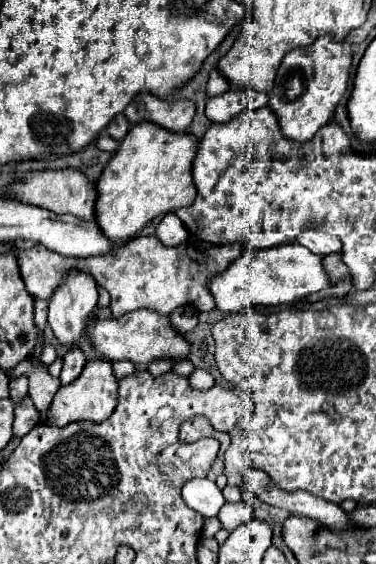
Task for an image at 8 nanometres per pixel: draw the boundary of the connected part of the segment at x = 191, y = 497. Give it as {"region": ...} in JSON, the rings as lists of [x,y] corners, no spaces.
{"region":[[[192,479],[182,489],[182,497],[188,507],[202,513],[204,517],[216,517],[222,505],[226,503],[222,491],[210,479]]]}

